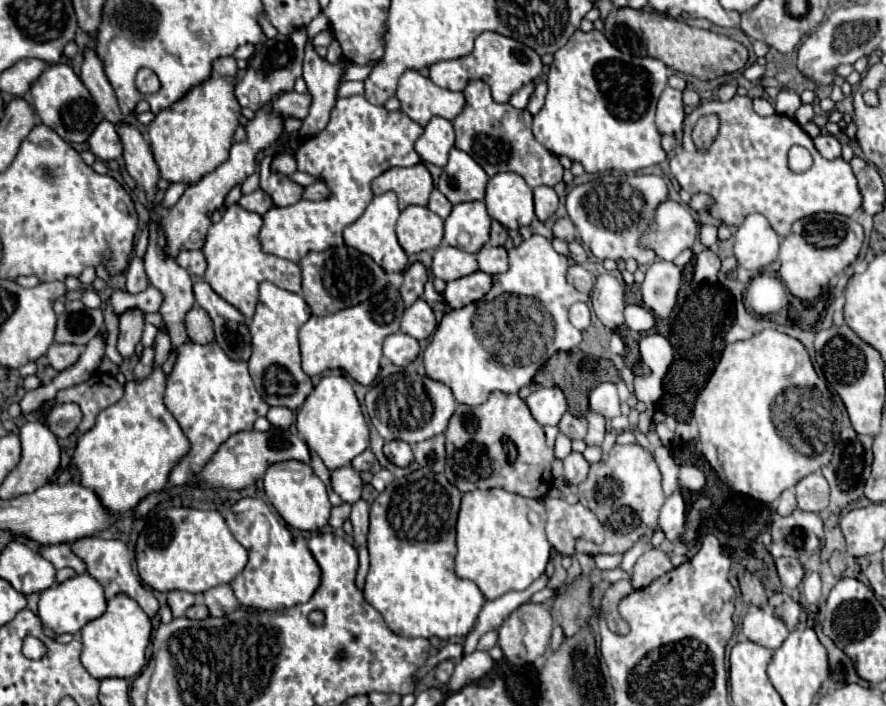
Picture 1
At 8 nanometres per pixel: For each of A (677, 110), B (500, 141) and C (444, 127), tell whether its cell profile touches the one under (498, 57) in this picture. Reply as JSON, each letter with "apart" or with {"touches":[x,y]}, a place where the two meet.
{"A":"apart","B":{"touches":[487,86]},"C":"apart"}

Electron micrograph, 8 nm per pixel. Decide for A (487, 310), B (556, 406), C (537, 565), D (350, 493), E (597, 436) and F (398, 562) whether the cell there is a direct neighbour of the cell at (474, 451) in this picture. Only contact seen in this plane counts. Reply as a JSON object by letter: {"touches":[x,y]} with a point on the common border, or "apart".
{"A":{"touches":[488,398]},"B":{"touches":[531,414]},"C":{"touches":[505,490]},"D":"apart","E":"apart","F":{"touches":[451,483]}}

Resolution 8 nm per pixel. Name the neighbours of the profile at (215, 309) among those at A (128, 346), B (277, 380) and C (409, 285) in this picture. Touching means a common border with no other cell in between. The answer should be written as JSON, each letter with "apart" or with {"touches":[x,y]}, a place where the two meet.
{"A":"apart","B":{"touches":[250,341]},"C":"apart"}

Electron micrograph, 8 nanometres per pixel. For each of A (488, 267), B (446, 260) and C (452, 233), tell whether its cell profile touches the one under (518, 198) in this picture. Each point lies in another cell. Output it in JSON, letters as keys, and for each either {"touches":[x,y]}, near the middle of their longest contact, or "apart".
{"A":"apart","B":"apart","C":{"touches":[486,210]}}

